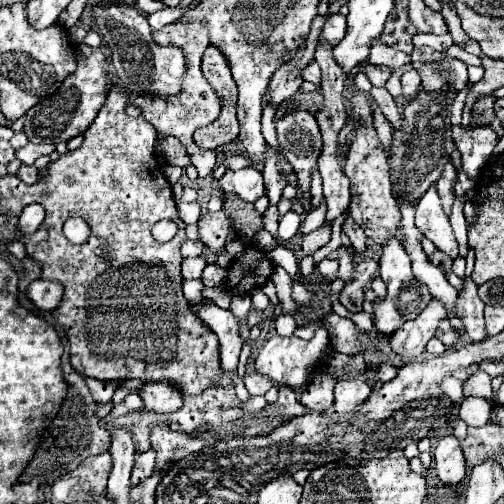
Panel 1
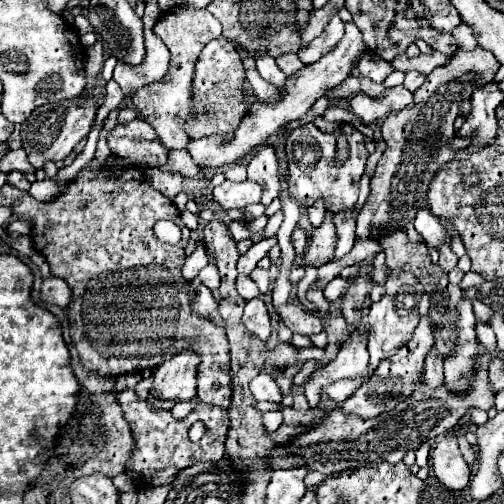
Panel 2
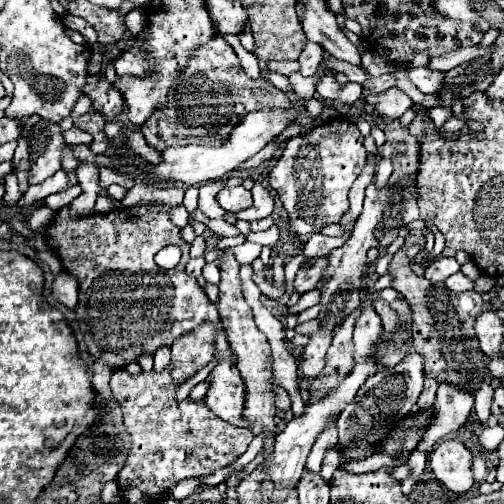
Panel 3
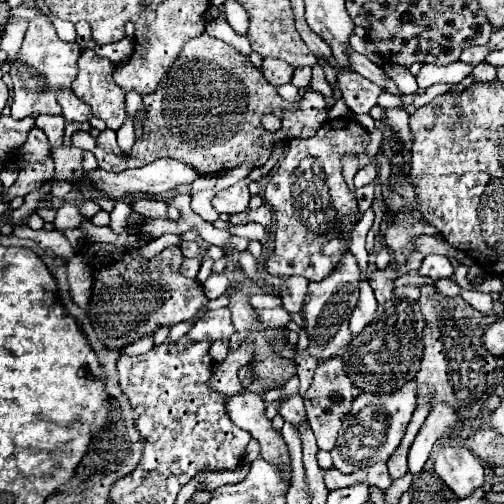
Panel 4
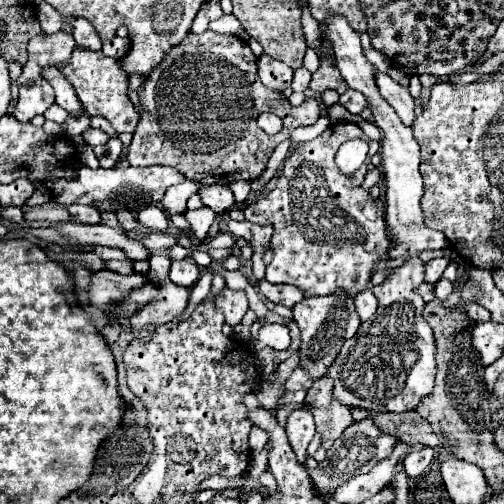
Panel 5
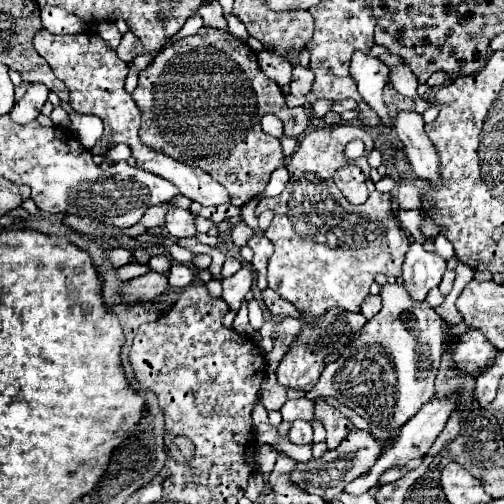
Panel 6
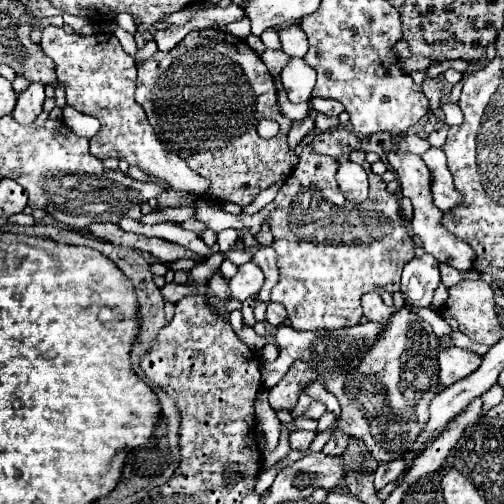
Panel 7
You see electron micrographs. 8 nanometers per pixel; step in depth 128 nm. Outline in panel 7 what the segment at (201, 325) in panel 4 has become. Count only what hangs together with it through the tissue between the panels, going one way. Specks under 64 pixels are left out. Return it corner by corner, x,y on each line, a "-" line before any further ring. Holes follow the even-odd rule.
254,262
242,264
242,266
238,266
238,274
228,280
230,296
234,300
244,302
246,298
252,298
252,296
258,294
260,286
262,286
262,280
264,280
264,274

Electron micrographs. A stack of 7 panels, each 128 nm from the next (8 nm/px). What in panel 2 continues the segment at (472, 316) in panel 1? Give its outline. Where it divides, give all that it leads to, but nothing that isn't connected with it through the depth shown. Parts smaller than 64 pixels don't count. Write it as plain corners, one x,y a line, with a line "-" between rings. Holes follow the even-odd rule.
480,320
476,322
476,338
478,338
480,346
484,346
484,348
494,348
494,344
496,344
496,336
494,336
490,324
480,322

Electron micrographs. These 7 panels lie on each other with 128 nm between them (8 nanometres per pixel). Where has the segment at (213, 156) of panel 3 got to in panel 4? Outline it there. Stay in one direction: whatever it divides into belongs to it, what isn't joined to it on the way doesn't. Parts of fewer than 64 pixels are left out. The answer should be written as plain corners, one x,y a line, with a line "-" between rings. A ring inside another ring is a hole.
160,158
152,164
146,164
142,168
134,168
134,170
124,170
124,172
106,172
106,170
92,170
88,174
88,180
92,184
96,184
98,190
102,190
104,194
108,194
110,198
124,198
126,194
136,194
136,192
142,192
142,194
160,194
160,192
168,192
168,190
174,190
176,186
180,184
192,184
196,178
200,178
200,174
190,166
190,164
184,164
182,160
172,160
172,158

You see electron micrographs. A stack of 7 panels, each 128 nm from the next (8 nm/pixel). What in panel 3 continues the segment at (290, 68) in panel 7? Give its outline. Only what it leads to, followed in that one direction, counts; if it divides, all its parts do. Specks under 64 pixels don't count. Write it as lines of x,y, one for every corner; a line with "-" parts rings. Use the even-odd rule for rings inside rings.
308,42
298,58
300,62
300,72
304,76
310,76
318,70
320,62
322,62
322,56
324,56
324,48
320,48
320,44
314,44
314,42

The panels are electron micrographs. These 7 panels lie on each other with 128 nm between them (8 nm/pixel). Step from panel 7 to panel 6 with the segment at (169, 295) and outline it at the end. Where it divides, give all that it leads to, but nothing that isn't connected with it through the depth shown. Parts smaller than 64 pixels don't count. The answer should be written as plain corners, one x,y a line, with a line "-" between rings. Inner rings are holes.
148,272
138,278
130,278
120,286
120,300
124,304
136,304
140,300
150,300
162,294
168,286
168,280
158,272

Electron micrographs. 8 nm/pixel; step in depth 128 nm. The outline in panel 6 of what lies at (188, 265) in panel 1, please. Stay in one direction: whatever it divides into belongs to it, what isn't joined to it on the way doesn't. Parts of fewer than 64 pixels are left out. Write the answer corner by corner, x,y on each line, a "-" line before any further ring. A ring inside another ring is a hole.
172,264
168,282
170,282
170,286
172,286
174,290
184,290
186,286
192,284
194,274
196,274
196,272
194,272
194,268
190,268
190,266
184,266
184,264

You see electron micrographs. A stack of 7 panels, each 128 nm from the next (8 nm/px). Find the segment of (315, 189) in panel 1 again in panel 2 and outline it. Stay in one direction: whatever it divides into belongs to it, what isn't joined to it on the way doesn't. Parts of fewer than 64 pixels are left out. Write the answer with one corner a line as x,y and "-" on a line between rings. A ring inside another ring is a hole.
318,198
314,200
314,204
310,204
306,208
306,214
308,214
308,220
312,226
320,226
322,224
322,212
324,212
324,198

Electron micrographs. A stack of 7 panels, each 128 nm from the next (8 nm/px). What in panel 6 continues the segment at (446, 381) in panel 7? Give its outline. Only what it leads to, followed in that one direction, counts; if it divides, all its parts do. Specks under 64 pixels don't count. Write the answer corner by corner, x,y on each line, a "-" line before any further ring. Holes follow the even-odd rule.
468,330
466,334
462,334
452,348
456,368
464,372
480,372
488,368
490,364
494,364
498,352
500,350
496,350
496,346
478,330

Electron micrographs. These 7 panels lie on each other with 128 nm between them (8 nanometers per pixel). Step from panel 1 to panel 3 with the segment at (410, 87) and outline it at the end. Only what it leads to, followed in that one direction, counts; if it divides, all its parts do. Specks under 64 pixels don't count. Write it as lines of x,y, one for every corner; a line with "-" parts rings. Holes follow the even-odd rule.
412,68
408,72
410,82
424,94
434,94
440,90
440,80
444,74
440,72
432,72
430,68

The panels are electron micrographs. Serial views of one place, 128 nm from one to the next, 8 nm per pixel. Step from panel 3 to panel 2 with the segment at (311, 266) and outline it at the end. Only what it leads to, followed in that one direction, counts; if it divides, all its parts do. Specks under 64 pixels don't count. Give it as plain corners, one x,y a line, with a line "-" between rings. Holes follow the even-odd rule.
328,210
324,222
312,230
310,236
310,246
308,252
302,260
302,264
314,264
314,266
322,266
328,262
328,258
332,256
334,248
336,248
336,226
332,224
332,216
334,212

